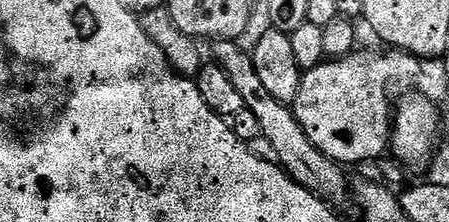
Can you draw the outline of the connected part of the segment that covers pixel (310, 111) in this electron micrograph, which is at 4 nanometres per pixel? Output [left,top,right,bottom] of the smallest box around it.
[291,50,422,166]

